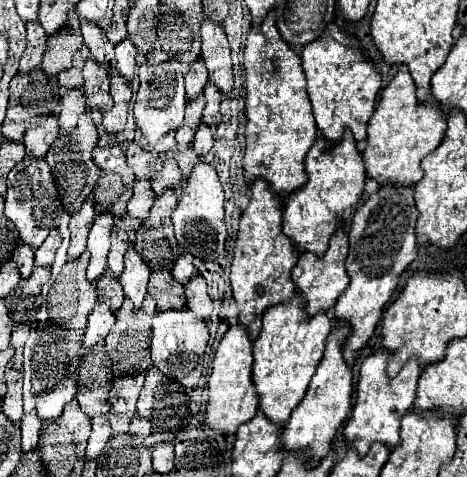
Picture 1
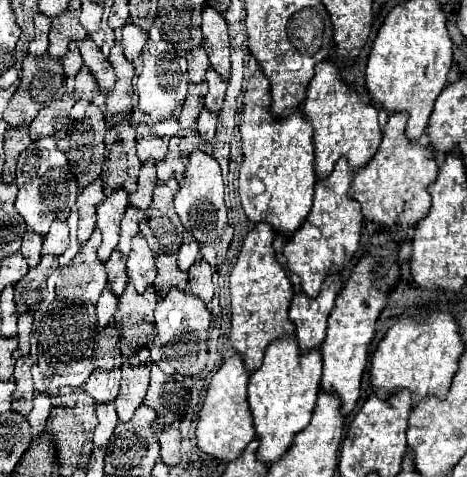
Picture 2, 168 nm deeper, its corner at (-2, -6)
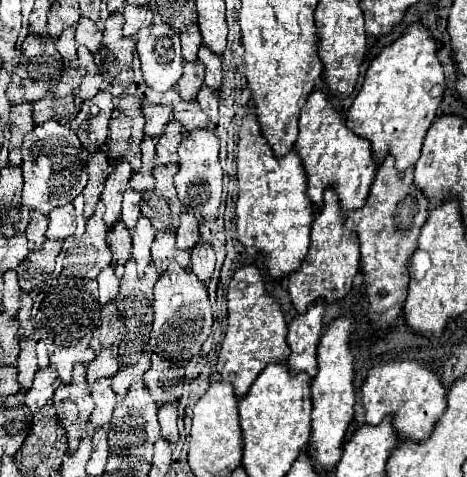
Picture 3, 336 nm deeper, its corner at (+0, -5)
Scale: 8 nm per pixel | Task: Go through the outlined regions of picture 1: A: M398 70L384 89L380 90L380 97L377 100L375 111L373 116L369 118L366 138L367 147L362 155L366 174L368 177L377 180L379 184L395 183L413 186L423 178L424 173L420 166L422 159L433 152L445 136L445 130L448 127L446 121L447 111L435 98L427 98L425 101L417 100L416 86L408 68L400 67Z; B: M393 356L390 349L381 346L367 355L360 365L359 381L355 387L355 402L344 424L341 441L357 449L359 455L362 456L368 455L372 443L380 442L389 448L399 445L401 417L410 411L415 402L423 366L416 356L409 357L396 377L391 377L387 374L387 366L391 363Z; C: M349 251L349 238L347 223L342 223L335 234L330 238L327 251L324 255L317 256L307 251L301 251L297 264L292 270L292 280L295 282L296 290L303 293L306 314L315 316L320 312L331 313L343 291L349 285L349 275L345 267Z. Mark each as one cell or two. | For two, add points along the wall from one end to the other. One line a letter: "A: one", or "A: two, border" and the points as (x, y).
A: one
B: one
C: one

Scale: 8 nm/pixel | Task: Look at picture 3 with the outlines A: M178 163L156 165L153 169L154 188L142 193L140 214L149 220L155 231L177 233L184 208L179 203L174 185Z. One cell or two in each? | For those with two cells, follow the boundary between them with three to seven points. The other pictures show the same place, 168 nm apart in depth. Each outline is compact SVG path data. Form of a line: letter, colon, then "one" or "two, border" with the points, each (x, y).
A: one

